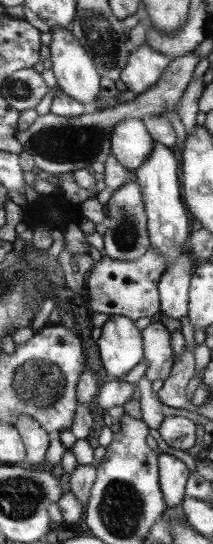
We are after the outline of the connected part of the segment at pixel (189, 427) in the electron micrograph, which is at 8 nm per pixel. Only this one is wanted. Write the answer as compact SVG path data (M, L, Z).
M183 416L164 417L158 429L161 439L175 449L190 450L195 445L195 423Z

